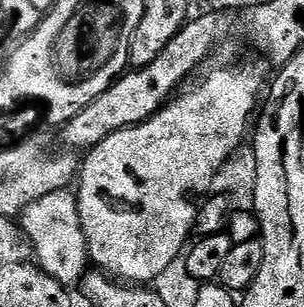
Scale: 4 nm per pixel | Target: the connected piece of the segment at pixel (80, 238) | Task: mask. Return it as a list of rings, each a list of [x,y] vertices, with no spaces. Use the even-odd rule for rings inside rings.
[[[70,189],[33,200],[22,212],[21,229],[35,252],[35,261],[45,273],[68,288],[74,287],[74,282],[75,285],[82,283],[84,274],[89,270],[89,255],[85,232],[81,228],[79,199]]]

